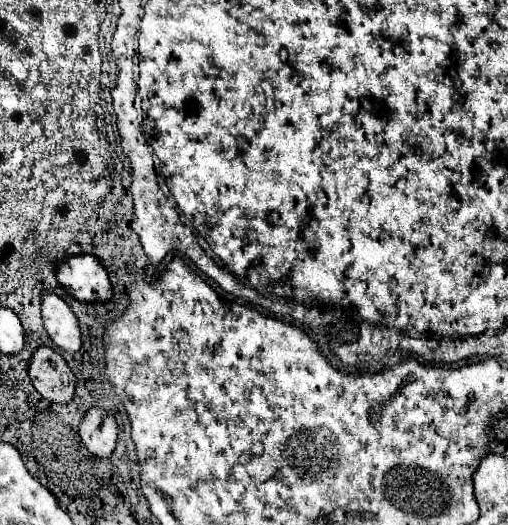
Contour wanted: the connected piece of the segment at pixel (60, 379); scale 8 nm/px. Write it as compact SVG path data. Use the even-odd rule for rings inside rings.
M39 347L29 363L33 387L53 403L69 403L75 395L75 375L67 361L49 347Z

